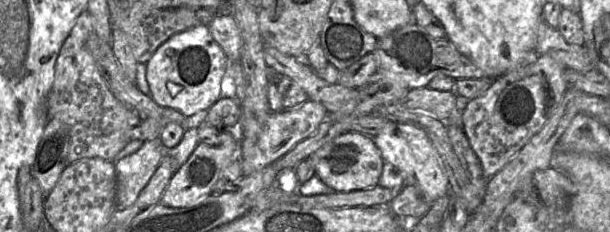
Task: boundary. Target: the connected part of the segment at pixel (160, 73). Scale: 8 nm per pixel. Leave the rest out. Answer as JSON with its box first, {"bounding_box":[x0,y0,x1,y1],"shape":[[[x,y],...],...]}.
{"bounding_box":[146,25,230,119],"shape":[[[200,25],[171,36],[146,63],[151,98],[161,107],[180,111],[187,119],[209,108],[222,97],[222,82],[230,61],[213,39],[208,25]]]}

